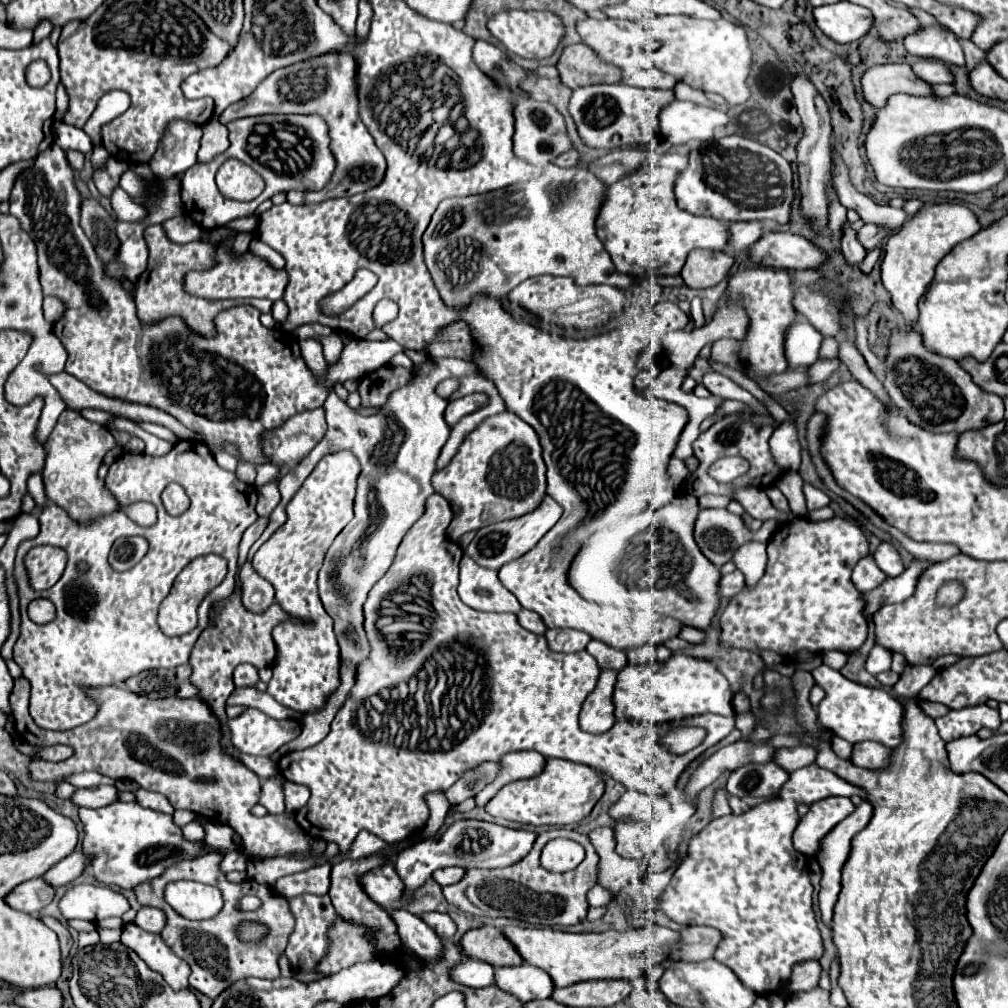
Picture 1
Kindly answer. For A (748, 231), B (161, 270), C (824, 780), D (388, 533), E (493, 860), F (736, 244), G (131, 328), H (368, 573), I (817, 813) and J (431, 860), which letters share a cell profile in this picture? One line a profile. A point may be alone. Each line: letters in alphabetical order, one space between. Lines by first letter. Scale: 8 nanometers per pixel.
A F
B
C
D H
E J
G
I

